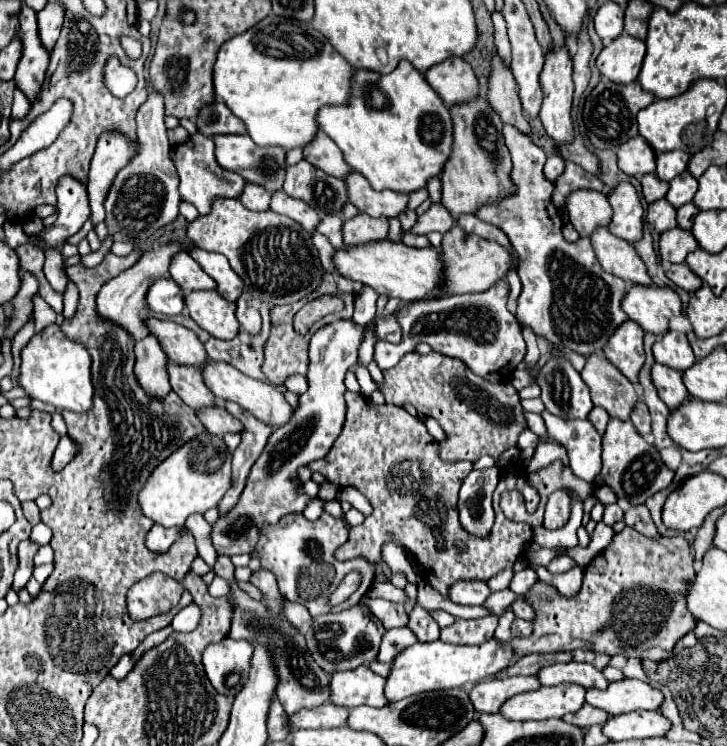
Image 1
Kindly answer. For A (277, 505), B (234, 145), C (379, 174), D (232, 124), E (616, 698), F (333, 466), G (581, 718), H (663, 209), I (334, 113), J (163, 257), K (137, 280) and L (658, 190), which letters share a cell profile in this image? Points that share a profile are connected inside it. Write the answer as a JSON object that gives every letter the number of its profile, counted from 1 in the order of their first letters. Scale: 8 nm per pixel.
{"A":1,"B":2,"C":3,"D":4,"E":5,"F":6,"G":7,"H":8,"I":3,"J":9,"K":9,"L":10}

